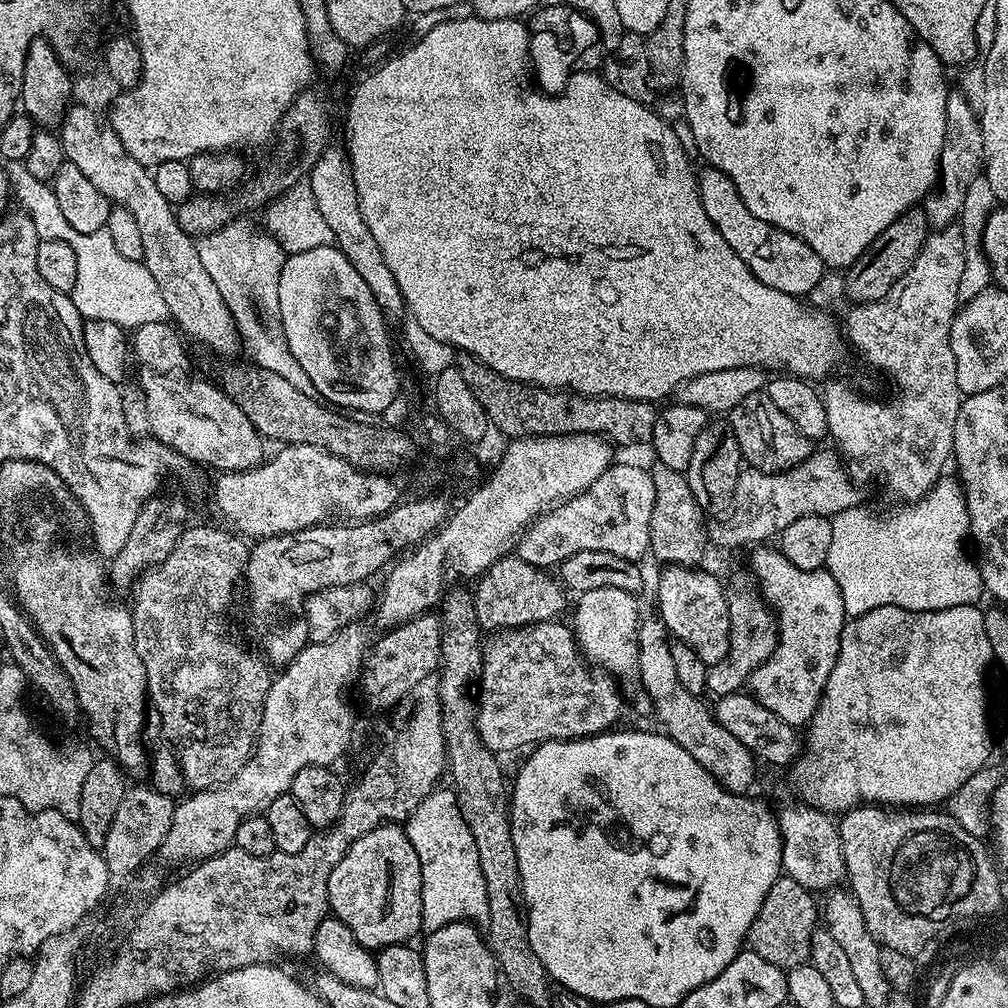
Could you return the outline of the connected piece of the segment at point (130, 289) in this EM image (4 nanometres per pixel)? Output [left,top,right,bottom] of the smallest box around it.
[6,162,169,330]

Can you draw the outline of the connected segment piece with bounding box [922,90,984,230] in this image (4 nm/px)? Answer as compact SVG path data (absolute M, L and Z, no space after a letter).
M960 90L949 91L946 102L946 134L940 155L938 187L934 195L925 199L922 204L929 225L936 230L951 228L957 223L956 215L959 214L960 207L968 200L968 187L971 186L972 179L976 175L979 177L982 172L984 143L980 117L977 109L972 109L972 104L973 101L964 96Z

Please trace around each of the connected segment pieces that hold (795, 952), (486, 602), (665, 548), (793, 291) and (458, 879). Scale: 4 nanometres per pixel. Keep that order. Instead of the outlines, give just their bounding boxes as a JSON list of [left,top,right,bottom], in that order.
[[746,874,818,970],[472,554,566,631],[650,462,710,566],[696,166,826,298],[403,786,488,933]]

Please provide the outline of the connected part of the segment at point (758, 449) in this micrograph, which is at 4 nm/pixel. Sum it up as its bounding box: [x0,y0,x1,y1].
[727,392,814,472]

